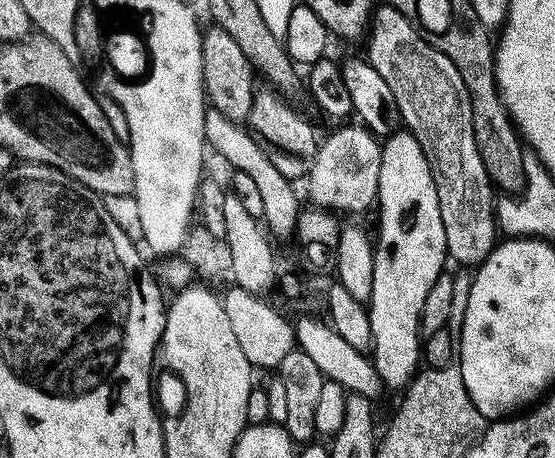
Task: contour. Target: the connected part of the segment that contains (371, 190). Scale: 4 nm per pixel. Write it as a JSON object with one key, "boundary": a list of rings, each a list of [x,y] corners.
{"boundary":[[[352,122],[341,125],[317,146],[315,162],[309,168],[307,183],[312,203],[322,210],[341,212],[365,212],[377,204],[379,190],[379,166],[382,141],[364,124]]]}

